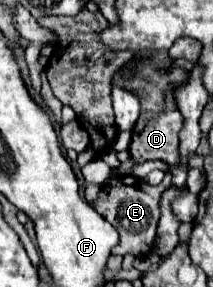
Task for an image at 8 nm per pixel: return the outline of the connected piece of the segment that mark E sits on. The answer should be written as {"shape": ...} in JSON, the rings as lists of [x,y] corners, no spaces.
{"shape":[[[122,176],[112,180],[108,186],[102,188],[94,210],[104,216],[120,234],[120,242],[112,248],[112,254],[134,254],[144,256],[152,250],[156,238],[156,226],[160,220],[160,196],[164,190],[170,188],[170,178],[164,178],[160,186],[150,186],[148,182],[132,176]]]}

